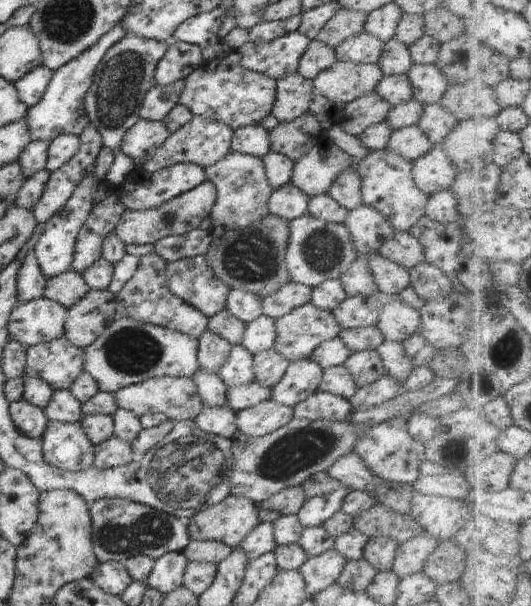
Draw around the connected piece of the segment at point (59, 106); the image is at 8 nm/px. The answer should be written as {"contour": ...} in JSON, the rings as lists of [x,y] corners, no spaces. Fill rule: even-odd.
{"contour":[[[116,24],[110,32],[106,32],[92,48],[88,48],[86,52],[82,52],[80,56],[76,56],[74,60],[66,63],[58,70],[54,71],[50,84],[46,88],[46,94],[42,96],[42,100],[30,107],[26,116],[26,124],[28,124],[28,132],[30,132],[30,140],[54,140],[63,134],[80,135],[82,130],[89,124],[85,106],[84,97],[92,84],[96,67],[99,66],[104,58],[104,54],[125,37],[125,30]]]}

